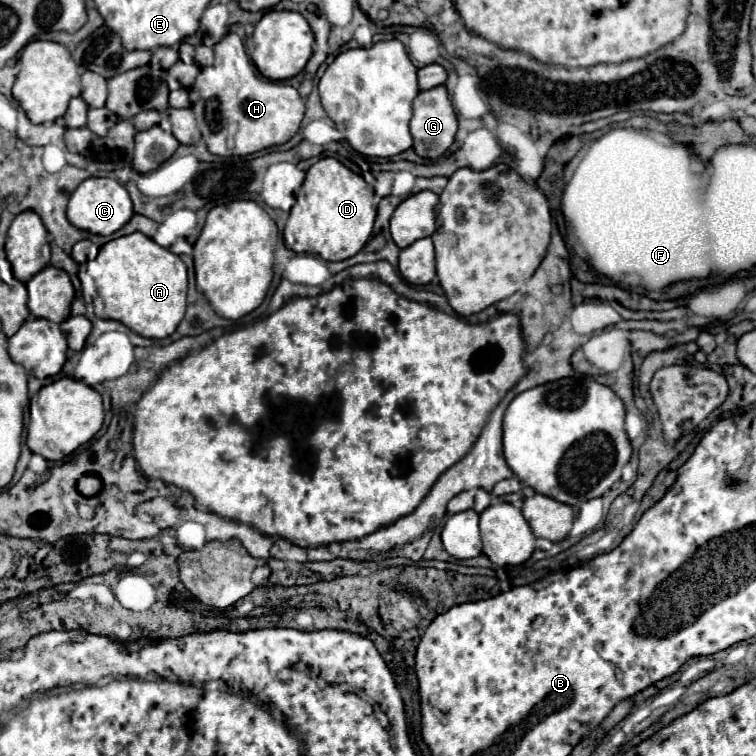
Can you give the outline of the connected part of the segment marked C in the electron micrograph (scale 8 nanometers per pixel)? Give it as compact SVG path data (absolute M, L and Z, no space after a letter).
M90 177L82 181L72 193L68 203L68 221L72 221L72 225L76 225L78 229L84 229L96 235L116 233L120 227L124 227L130 221L132 215L134 215L132 201L126 187L110 177Z

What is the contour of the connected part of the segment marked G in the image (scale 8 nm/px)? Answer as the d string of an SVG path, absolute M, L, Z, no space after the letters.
M440 85L428 91L420 91L418 97L414 99L414 115L410 121L410 133L414 137L414 151L424 159L438 159L454 143L456 129L458 129L458 119L456 119L456 111L450 103L446 87Z

